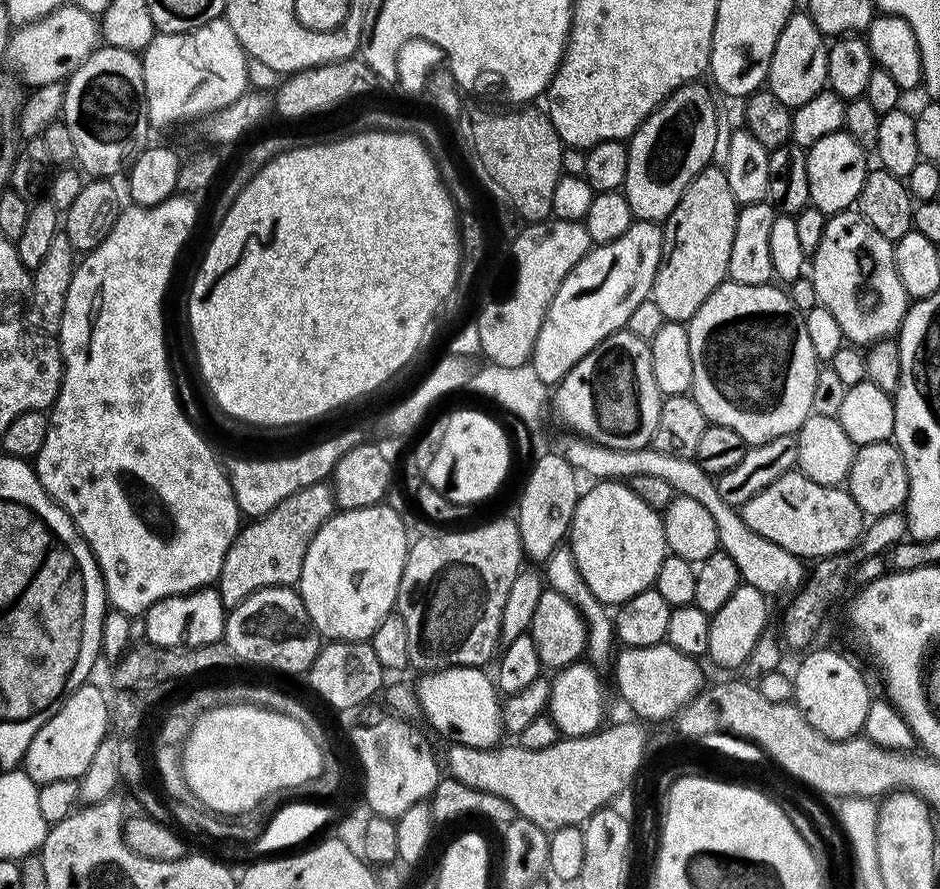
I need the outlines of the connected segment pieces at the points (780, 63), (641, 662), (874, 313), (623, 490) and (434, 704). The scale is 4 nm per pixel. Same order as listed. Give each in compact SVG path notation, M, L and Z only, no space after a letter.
M793 11L786 26L782 26L782 34L778 34L778 42L770 58L767 91L772 92L774 98L778 98L778 102L782 102L790 109L802 106L802 102L810 102L814 94L825 91L828 82L828 49L826 37L818 30L818 26L814 26L807 11Z
M667 642L641 648L621 647L615 653L616 688L620 696L637 712L641 721L664 720L675 717L681 708L687 706L702 687L700 668L693 657L674 650Z
M858 211L833 212L825 219L822 242L810 256L810 277L819 307L834 314L849 345L877 344L899 333L910 297L898 278L893 247L893 241L882 238Z
M607 479L592 485L576 503L570 547L590 594L605 606L619 606L655 585L658 566L668 552L664 517L634 494L631 483Z
M483 667L478 668L441 668L438 672L426 672L419 677L420 681L415 681L414 691L416 694L416 703L418 705L419 711L421 713L425 712L428 715L428 722L432 726L433 730L437 732L440 736L449 736L447 739L449 741L455 742L457 744L465 744L471 748L495 748L497 747L498 741L496 740L499 736L502 736L502 725L500 722L500 710L502 707L502 696L498 691L493 677L488 676L484 673L485 669Z

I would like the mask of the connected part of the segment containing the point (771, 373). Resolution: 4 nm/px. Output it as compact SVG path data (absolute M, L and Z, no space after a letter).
M722 283L702 306L698 306L686 324L690 358L694 362L692 400L698 402L698 410L702 410L709 424L730 426L730 430L742 434L749 446L791 436L800 431L808 416L813 415L814 378L818 371L814 346L806 334L803 315L792 304L789 293L783 287L772 287L771 283L762 286Z

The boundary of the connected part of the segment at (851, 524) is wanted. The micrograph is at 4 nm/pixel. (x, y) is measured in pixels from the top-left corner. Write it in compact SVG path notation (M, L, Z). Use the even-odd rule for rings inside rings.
M799 470L782 474L782 478L770 482L766 490L754 494L754 498L750 498L750 502L741 504L738 511L750 530L769 539L775 545L782 546L782 549L788 550L790 554L799 556L804 562L817 562L825 556L851 553L859 544L866 527L864 511L860 509L858 502L854 502L847 487L819 484L806 478Z

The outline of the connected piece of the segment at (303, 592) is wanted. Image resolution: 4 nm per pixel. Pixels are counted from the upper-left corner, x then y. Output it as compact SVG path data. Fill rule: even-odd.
M381 502L379 504L371 504L369 508L349 508L347 510L337 511L320 527L318 534L314 534L314 542L310 542L310 550L306 550L306 562L302 562L302 574L298 581L298 591L302 602L306 606L306 610L310 614L310 618L314 622L316 631L320 633L321 637L327 638L329 641L367 641L374 634L376 627L382 622L382 618L386 618L389 612L395 609L398 586L400 585L402 570L406 566L406 558L408 557L410 535L408 536L408 528L404 525L403 518L394 509L387 508L386 505L387 503Z

